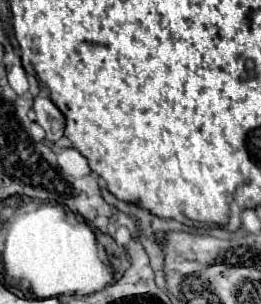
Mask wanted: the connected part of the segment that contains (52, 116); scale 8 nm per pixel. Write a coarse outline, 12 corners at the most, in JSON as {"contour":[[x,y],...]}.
{"contour":[[46,94],[34,98],[36,122],[46,140],[64,136],[64,114]]}

